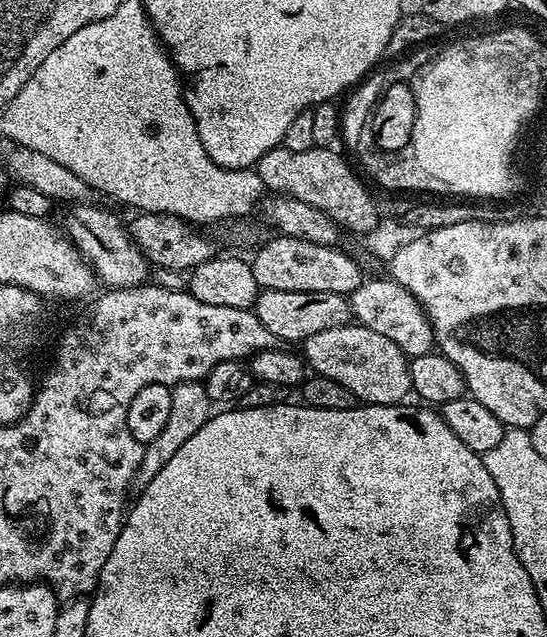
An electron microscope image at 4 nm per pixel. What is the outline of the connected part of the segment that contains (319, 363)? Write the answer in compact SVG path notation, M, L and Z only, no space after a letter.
M349 322L308 337L302 342L302 348L305 363L313 373L337 380L365 405L399 405L411 395L409 359L394 340L387 339L380 332Z

